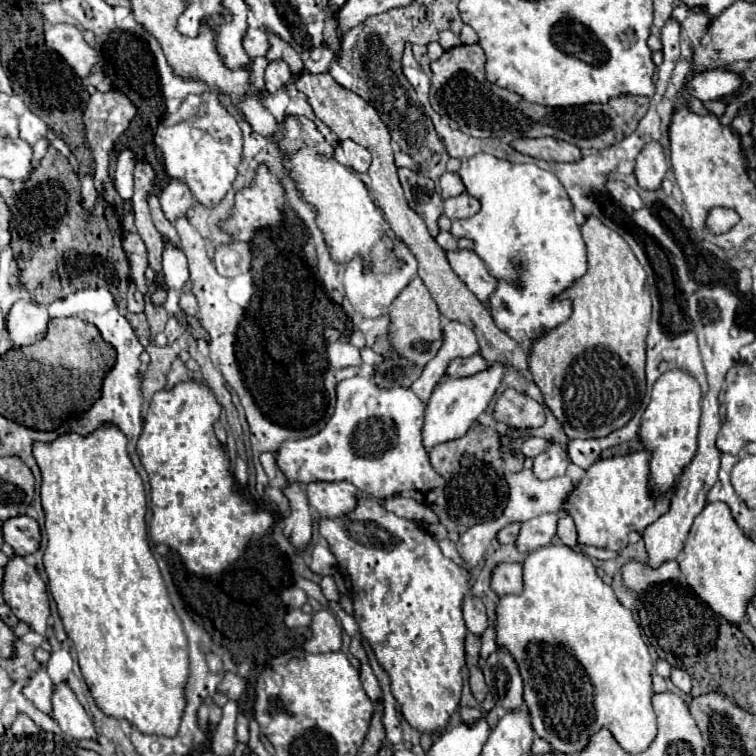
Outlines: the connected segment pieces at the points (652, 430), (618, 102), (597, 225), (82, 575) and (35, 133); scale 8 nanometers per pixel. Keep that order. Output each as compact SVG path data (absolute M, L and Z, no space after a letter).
M680 367L662 373L652 387L650 403L642 415L640 439L644 447L652 451L650 483L656 493L668 491L672 483L678 479L678 475L684 471L684 467L694 459L698 447L700 401L702 401L700 383Z
M458 45L454 49L444 51L444 55L438 61L432 61L432 87L430 87L430 105L436 113L440 115L448 115L456 127L460 131L464 131L466 135L472 137L496 137L502 139L506 143L510 143L512 139L518 137L556 137L562 141L568 141L576 147L584 149L606 149L614 143L618 143L620 139L628 137L638 121L646 115L648 111L648 97L636 97L636 95L620 95L616 99L610 99L608 103L588 103L588 105L578 105L578 107L544 107L544 105L536 105L536 103L528 103L524 101L520 95L496 87L494 83L490 83L486 79L486 57L480 45Z
M588 217L580 229L587 249L587 273L576 281L574 287L560 295L562 299L572 299L574 311L568 321L536 339L530 353L532 379L542 391L544 405L562 423L568 441L608 437L612 431L622 429L634 417L640 405L638 399L642 399L646 391L646 335L652 315L646 273L630 251L628 243L596 217Z
M102 423L88 435L68 431L50 443L36 441L32 453L42 473L40 499L48 535L44 551L48 589L58 605L66 635L76 647L82 675L96 705L106 715L130 721L142 733L176 735L188 679L188 641L150 553L144 521L146 493L126 453L124 433L112 423Z
M26 111L26 113L20 117L20 137L22 137L26 143L34 145L38 139L42 139L42 137L46 135L46 131L48 131L46 123L44 123L38 115L34 115L32 111Z

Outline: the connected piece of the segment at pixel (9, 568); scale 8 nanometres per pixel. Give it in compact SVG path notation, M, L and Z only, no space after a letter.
M10 557L4 569L2 593L6 605L20 621L40 635L46 633L46 619L50 615L46 583L38 575L36 567L28 565L24 557Z

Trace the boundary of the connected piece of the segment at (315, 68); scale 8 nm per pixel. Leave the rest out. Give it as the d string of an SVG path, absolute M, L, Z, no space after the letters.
M322 43L318 47L312 47L310 51L310 59L304 61L304 69L310 71L310 73L322 73L322 71L328 71L328 65L330 61L336 57L334 49L328 45L328 43Z

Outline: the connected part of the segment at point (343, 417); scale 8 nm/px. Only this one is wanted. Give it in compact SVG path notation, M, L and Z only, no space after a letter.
M350 377L336 385L336 411L332 419L326 423L324 431L312 435L312 439L298 439L284 443L284 447L280 447L276 455L276 463L290 483L348 481L356 485L362 493L376 499L404 495L430 505L444 489L444 479L432 469L428 461L428 453L422 445L422 425L424 425L424 403L410 389L406 387L378 389L368 377Z

